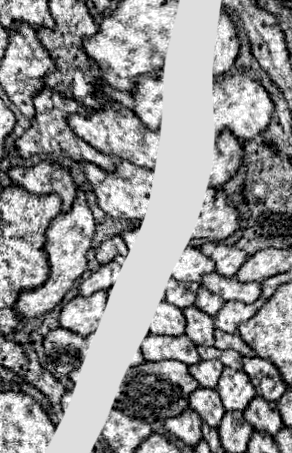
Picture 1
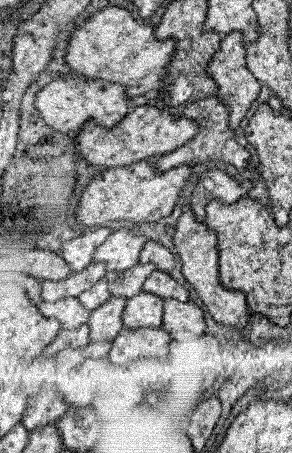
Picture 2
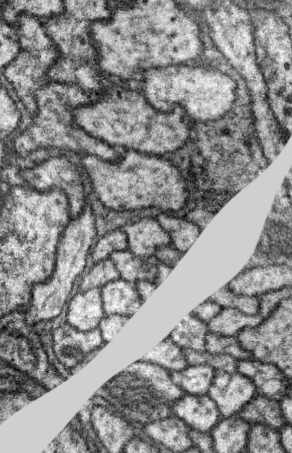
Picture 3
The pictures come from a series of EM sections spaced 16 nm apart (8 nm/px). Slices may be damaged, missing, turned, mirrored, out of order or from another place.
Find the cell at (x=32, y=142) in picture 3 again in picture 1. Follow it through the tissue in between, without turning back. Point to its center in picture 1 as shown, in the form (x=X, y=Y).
(x=50, y=132)

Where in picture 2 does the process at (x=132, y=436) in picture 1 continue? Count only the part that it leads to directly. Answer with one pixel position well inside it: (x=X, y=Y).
(x=199, y=426)

